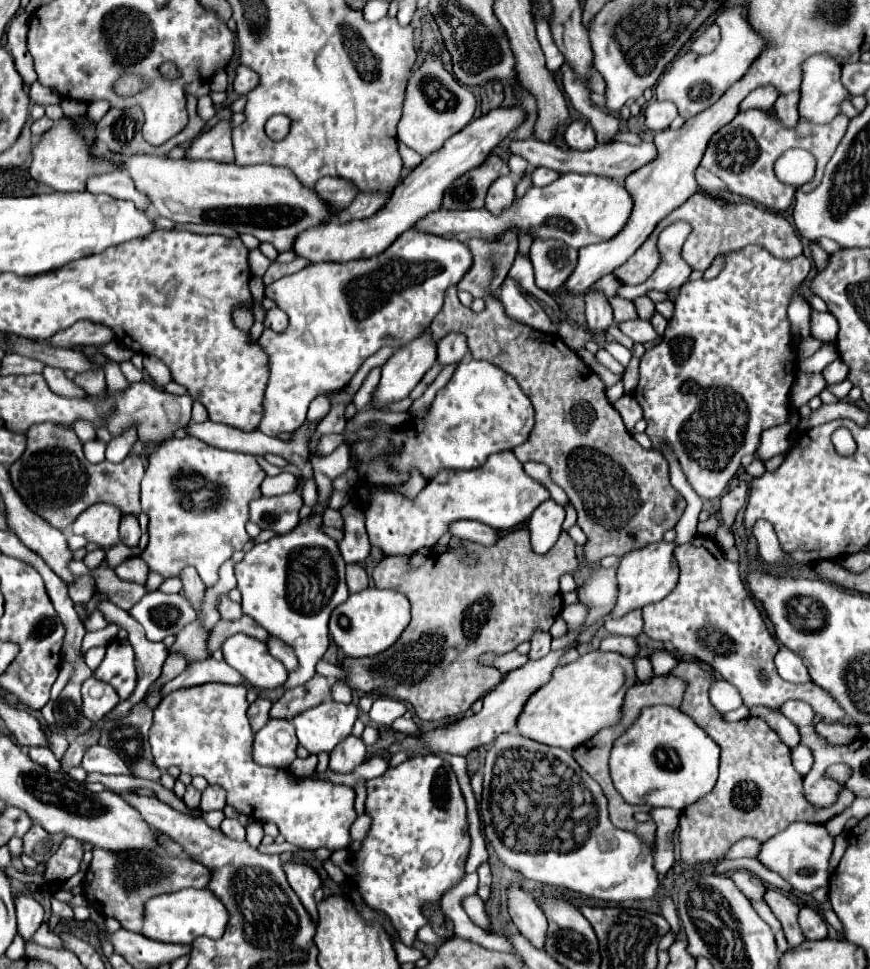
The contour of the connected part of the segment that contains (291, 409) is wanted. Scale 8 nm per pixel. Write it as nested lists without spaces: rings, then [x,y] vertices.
[[[409,229],[399,235],[399,239],[395,239],[387,251],[371,259],[307,265],[305,269],[267,285],[265,297],[273,299],[275,305],[287,313],[289,325],[283,333],[263,331],[259,337],[259,345],[263,347],[269,363],[269,381],[263,397],[263,419],[257,425],[257,431],[269,437],[277,437],[281,431],[295,431],[303,425],[307,407],[317,395],[343,389],[363,361],[375,355],[381,347],[397,349],[429,329],[433,317],[443,305],[445,289],[449,285],[457,285],[469,267],[471,253],[465,243],[455,243],[455,239],[439,239],[437,235],[423,235],[421,231]]]

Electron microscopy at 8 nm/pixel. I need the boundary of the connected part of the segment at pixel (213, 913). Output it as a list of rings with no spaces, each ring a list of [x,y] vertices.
[[[181,889],[177,893],[157,895],[145,903],[141,935],[161,943],[191,945],[191,941],[199,935],[219,939],[225,931],[227,919],[229,919],[227,909],[209,889]]]

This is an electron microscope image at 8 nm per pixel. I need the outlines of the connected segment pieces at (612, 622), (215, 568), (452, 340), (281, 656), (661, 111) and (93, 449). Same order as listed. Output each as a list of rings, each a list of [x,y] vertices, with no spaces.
[[[635,609],[619,619],[605,619],[605,629],[611,635],[621,635],[621,637],[637,637],[643,631],[643,619],[641,619],[641,609]]]
[[[197,437],[167,439],[163,447],[157,447],[149,455],[149,467],[141,481],[141,505],[149,515],[149,545],[141,553],[149,569],[159,571],[165,577],[175,577],[183,567],[193,565],[207,587],[219,579],[219,567],[249,541],[245,523],[249,521],[247,501],[261,495],[259,485],[265,479],[265,471],[255,461],[255,455],[225,451],[207,445]]]
[[[451,331],[437,343],[437,361],[443,365],[459,363],[467,351],[469,351],[467,349],[467,337],[463,333]]]
[[[271,637],[271,639],[267,641],[267,647],[269,647],[271,655],[273,655],[275,659],[279,659],[279,661],[287,667],[287,671],[295,671],[295,669],[299,667],[299,661],[297,661],[295,653],[293,653],[291,647],[289,647],[287,643],[283,643],[281,639]]]
[[[651,101],[645,111],[645,125],[651,131],[663,131],[679,115],[677,107],[669,101]]]
[[[99,439],[85,443],[83,451],[85,451],[85,457],[87,457],[89,463],[101,463],[101,461],[105,461],[105,443],[99,441]]]

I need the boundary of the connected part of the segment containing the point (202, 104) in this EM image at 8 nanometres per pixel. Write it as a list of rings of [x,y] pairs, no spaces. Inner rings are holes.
[[[209,95],[203,97],[203,99],[197,103],[197,113],[199,113],[199,117],[201,117],[205,123],[215,115],[215,107],[213,107],[213,101],[211,101]]]

